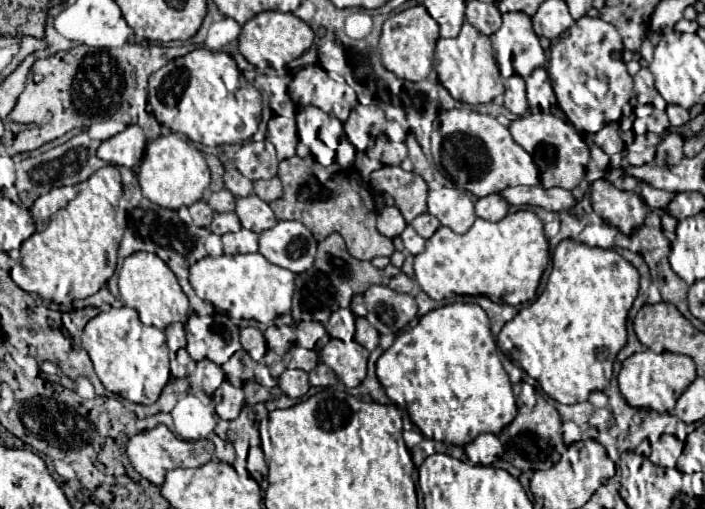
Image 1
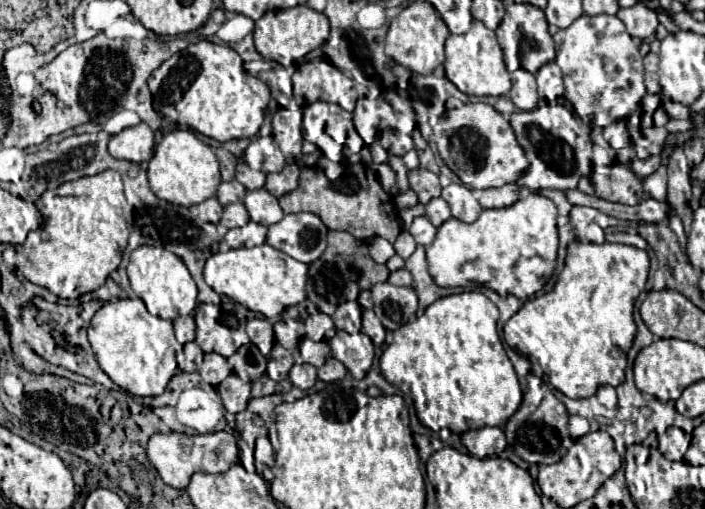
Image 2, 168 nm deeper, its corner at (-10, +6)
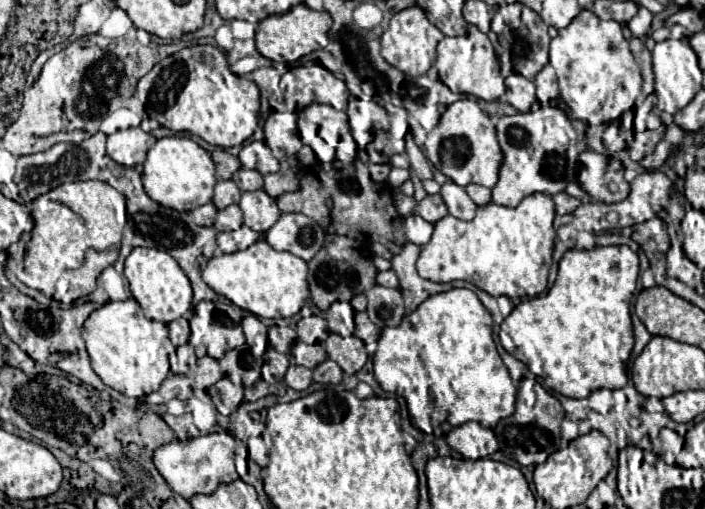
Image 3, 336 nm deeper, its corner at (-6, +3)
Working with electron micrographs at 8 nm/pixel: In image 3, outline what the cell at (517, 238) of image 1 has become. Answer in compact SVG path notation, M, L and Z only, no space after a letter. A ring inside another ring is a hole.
M531 194L523 198L523 202L517 208L507 208L489 202L487 206L477 208L473 220L459 220L447 214L439 222L435 222L435 232L431 236L431 242L427 242L427 246L421 248L417 260L417 272L421 278L427 278L431 282L453 282L453 280L471 282L495 298L497 296L535 298L547 288L547 272L551 266L551 254L555 242L553 218L555 218L555 204L547 194Z

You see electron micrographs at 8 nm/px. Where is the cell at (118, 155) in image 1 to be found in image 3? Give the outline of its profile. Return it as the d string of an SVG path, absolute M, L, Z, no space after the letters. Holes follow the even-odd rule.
M141 128L117 130L107 136L107 154L121 166L137 166L143 164L145 154L151 146L151 134Z

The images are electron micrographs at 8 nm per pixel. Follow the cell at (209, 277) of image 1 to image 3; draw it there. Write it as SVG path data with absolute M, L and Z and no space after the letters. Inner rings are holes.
M259 238L243 252L213 256L203 270L203 280L217 294L259 318L295 316L309 298L307 262L291 252L277 252L265 238Z

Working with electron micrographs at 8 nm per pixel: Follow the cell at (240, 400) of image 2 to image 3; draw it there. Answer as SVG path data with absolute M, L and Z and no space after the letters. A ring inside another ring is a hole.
M221 378L207 392L209 392L213 404L217 406L219 414L223 414L223 416L229 416L231 412L235 412L237 406L243 402L243 388L237 388L229 378Z

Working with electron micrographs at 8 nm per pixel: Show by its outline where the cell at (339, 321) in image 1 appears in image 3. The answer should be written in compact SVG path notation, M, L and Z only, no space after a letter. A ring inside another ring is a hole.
M335 302L325 312L325 320L329 324L329 330L339 334L339 336L351 336L353 328L355 328L353 314L355 314L355 310L351 308L349 302Z

